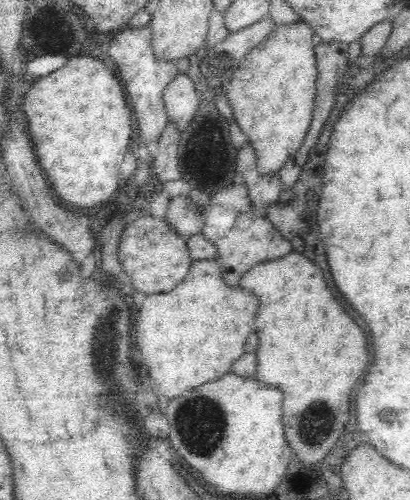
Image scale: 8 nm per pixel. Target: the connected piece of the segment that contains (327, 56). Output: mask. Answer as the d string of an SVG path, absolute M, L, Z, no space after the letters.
M323 42L315 46L318 74L314 110L302 146L294 156L296 164L300 167L308 161L308 153L316 146L321 128L334 106L334 95L338 93L336 86L346 76L345 72L349 66L347 56L349 48L350 44L346 42Z

